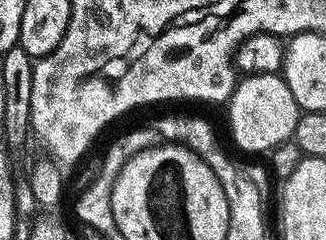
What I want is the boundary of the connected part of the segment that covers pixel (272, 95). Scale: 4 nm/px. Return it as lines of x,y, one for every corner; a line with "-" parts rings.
246,74
233,90
233,96
228,99
228,107
229,131
241,151
268,153
293,138
299,108
280,74

